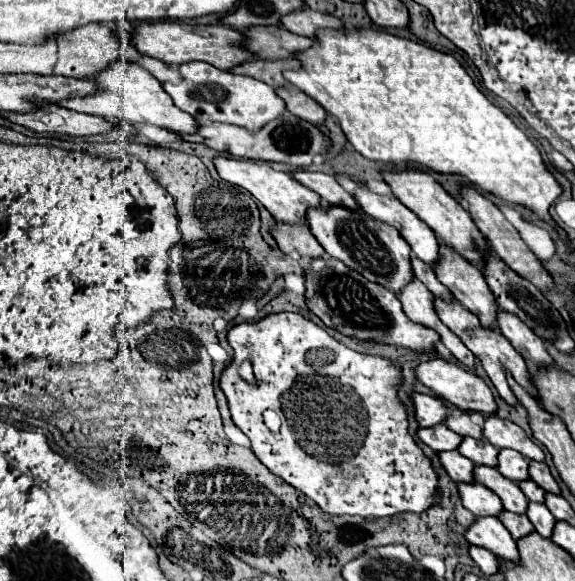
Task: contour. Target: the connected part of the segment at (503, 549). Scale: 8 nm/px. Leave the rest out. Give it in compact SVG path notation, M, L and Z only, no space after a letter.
M490 516L478 518L478 522L466 530L466 538L470 544L486 548L498 558L518 564L516 542L512 540L512 536L498 518L490 518Z

